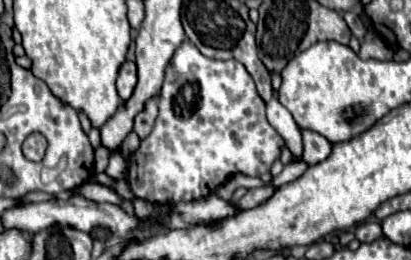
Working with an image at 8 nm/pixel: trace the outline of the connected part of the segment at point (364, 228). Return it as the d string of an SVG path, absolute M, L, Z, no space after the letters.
M361 223L355 229L355 237L361 243L371 243L371 241L379 239L381 235L383 235L383 231L381 231L381 225L379 223Z

